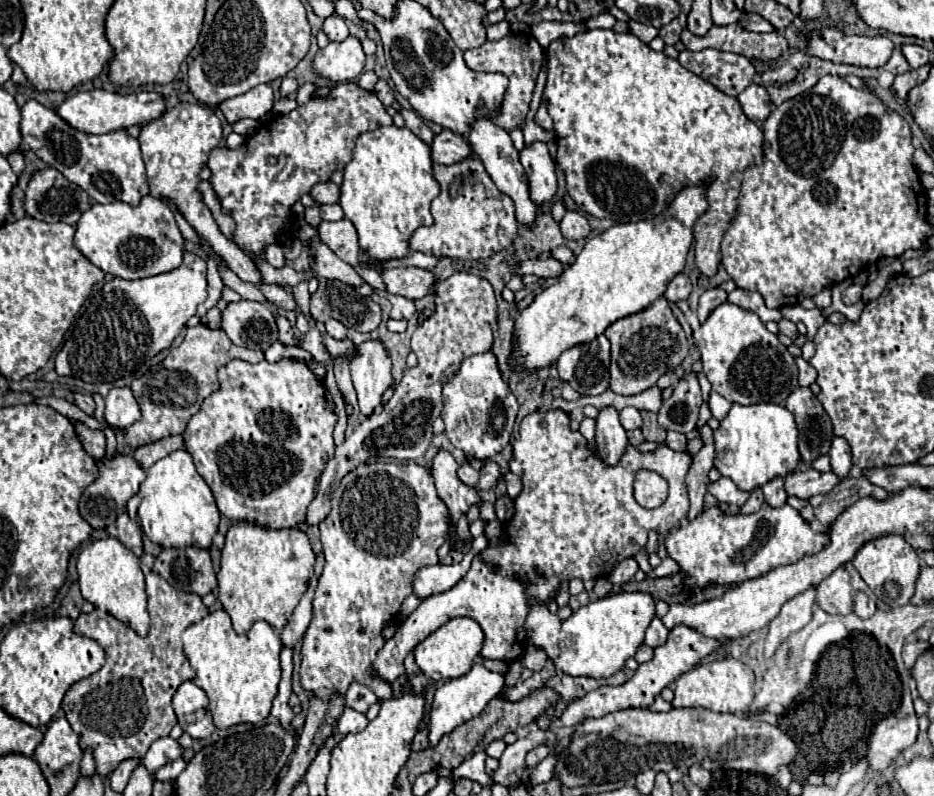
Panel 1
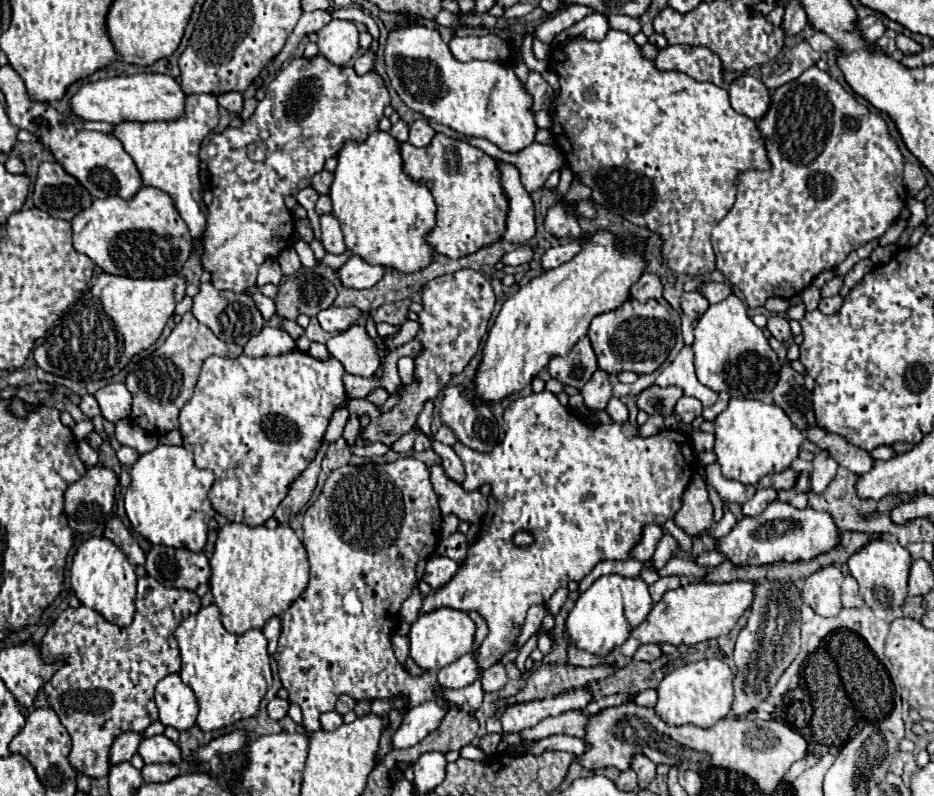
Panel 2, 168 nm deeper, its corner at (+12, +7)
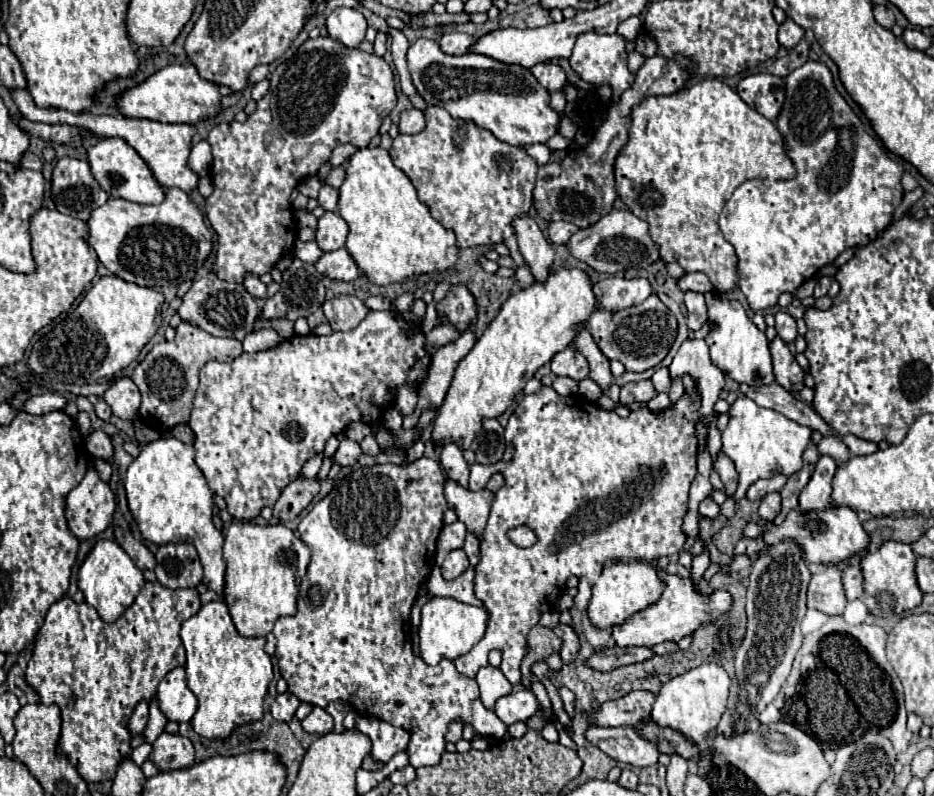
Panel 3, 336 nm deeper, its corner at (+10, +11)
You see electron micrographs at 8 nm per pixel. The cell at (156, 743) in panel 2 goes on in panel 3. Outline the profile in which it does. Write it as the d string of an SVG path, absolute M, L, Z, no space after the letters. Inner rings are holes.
M163 732L153 742L153 752L151 752L149 760L161 772L189 768L193 764L193 760L195 760L193 744L191 744L189 738L183 738L179 734L167 734L167 732Z

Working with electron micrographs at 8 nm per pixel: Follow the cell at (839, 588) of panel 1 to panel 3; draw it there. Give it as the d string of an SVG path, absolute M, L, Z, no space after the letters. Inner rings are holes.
M825 566L811 576L807 592L807 608L815 608L825 614L843 614L847 598L843 592L841 570Z

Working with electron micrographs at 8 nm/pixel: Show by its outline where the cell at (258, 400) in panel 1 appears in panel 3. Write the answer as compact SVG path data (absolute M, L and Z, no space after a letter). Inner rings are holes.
M383 310L383 312L367 312L367 316L361 320L361 324L351 330L351 332L333 332L329 336L315 336L315 334L305 334L305 336L291 336L289 340L279 342L277 346L263 350L263 352L253 352L253 354L241 354L239 358L235 358L229 364L211 360L203 366L201 374L199 374L199 388L195 392L195 400L193 400L193 412L191 412L191 420L189 426L195 432L195 462L201 468L201 472L207 478L207 484L211 488L211 492L219 494L225 498L227 502L227 510L231 516L235 518L255 518L259 516L263 506L271 506L279 500L283 488L293 482L303 464L319 454L327 442L329 436L337 436L339 432L343 432L351 422L363 422L363 424L375 424L379 418L383 420L385 412L395 404L397 398L397 390L405 384L411 384L415 388L419 388L419 384L427 378L427 370L431 364L431 354L425 350L425 334L423 332L415 332L413 336L407 336L407 328L409 324L395 312L391 310Z

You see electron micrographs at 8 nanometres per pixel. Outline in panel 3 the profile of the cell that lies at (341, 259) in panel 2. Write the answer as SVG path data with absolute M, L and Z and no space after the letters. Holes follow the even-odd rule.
M297 240L295 248L293 248L293 254L295 254L295 258L299 258L303 262L315 264L315 260L319 260L319 256L323 252L321 252L321 248L315 242L301 242L301 240Z

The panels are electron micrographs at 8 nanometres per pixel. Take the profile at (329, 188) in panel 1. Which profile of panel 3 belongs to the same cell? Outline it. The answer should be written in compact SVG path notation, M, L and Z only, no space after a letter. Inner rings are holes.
M333 166L331 172L327 174L325 184L333 186L333 188L339 188L343 184L343 180L345 180L345 166Z

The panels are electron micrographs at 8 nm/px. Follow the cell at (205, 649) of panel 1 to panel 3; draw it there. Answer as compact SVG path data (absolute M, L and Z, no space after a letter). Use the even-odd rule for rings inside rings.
M223 600L209 602L183 622L181 640L187 650L187 686L197 696L199 706L191 720L193 730L203 738L227 738L235 726L263 718L263 704L273 664L263 650L265 638L245 638L233 626Z

